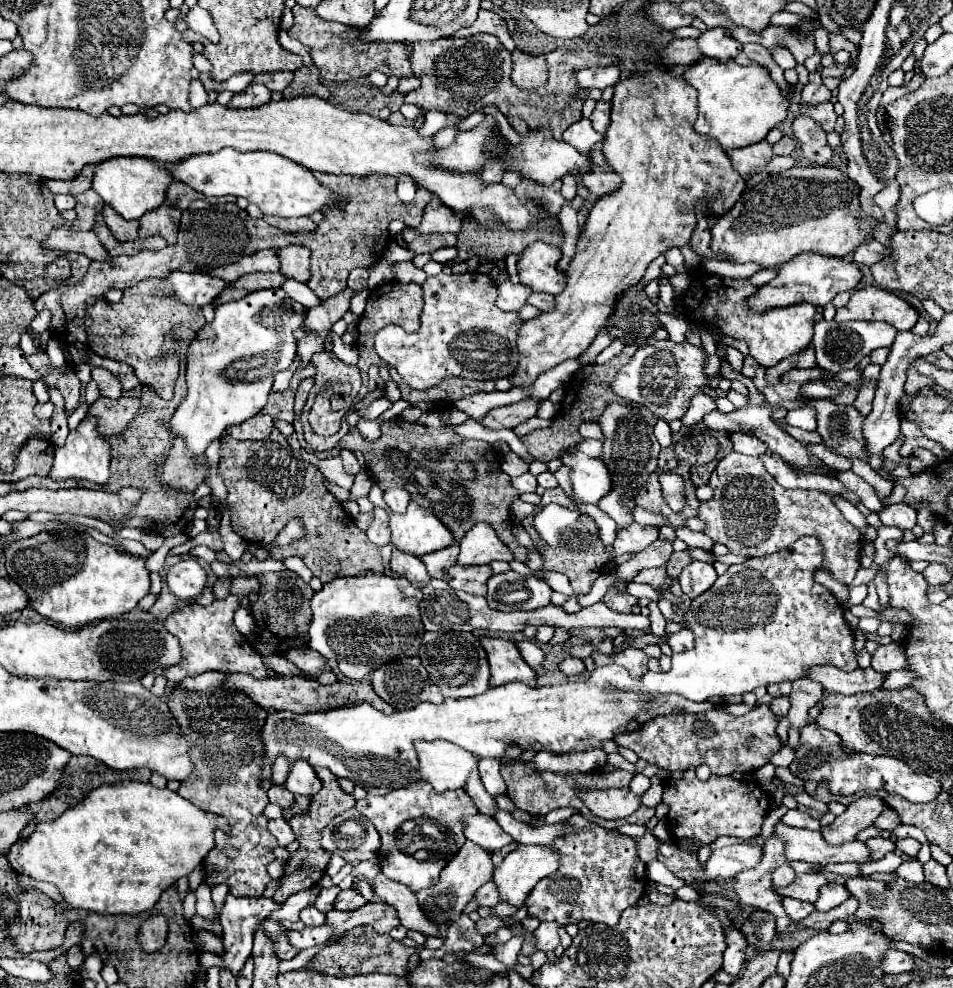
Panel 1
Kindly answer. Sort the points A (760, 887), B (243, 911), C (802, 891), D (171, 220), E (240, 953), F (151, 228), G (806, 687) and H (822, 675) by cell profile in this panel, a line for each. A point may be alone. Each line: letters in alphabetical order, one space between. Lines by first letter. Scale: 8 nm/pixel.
A
B E
C
D F
G
H

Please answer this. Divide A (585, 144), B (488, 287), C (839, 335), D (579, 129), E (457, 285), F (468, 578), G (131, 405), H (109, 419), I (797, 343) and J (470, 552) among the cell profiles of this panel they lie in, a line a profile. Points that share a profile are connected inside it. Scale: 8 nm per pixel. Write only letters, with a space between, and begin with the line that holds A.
A D
B E
C
F
G H
I
J

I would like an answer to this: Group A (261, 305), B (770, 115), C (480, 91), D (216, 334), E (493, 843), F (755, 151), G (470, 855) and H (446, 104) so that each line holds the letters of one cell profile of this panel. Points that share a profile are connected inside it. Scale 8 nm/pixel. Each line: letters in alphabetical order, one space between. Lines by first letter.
A D
B
C H
E
F
G

